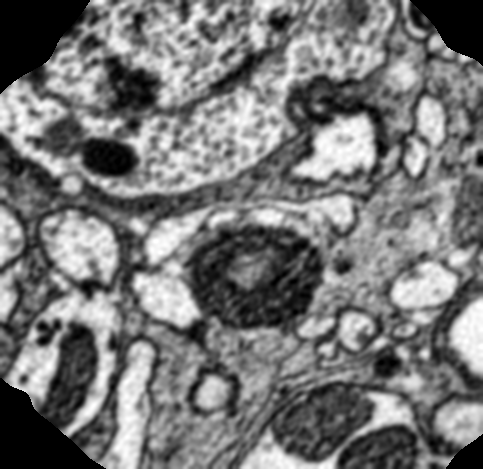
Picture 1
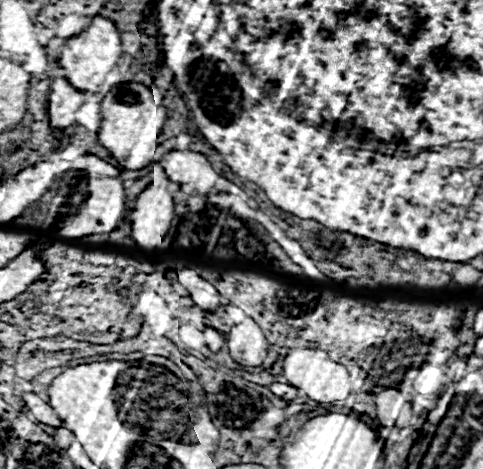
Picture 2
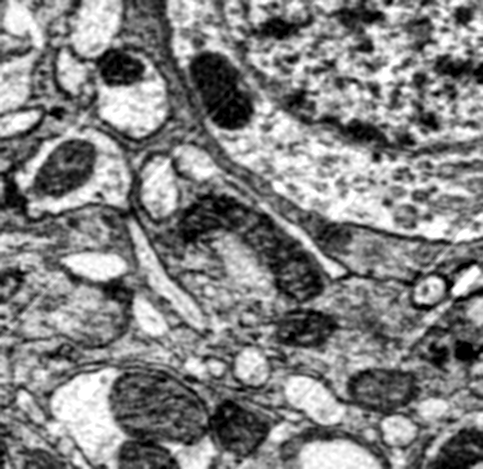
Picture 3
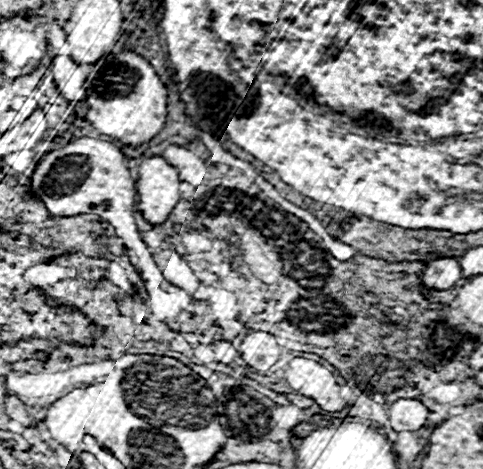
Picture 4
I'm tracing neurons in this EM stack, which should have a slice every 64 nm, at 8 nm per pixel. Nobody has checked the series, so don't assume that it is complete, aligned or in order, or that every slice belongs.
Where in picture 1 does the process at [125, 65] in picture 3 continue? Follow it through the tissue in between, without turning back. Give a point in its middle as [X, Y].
[85, 248]

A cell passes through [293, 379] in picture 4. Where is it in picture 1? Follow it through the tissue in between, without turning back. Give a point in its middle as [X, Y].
[429, 284]

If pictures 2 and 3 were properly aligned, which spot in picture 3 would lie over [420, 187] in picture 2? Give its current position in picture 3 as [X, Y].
[424, 180]

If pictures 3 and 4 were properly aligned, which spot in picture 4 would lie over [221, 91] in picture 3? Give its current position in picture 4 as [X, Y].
[215, 103]

